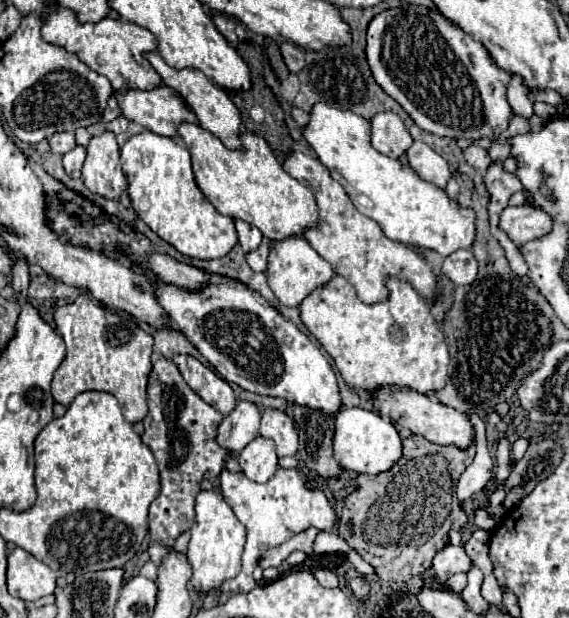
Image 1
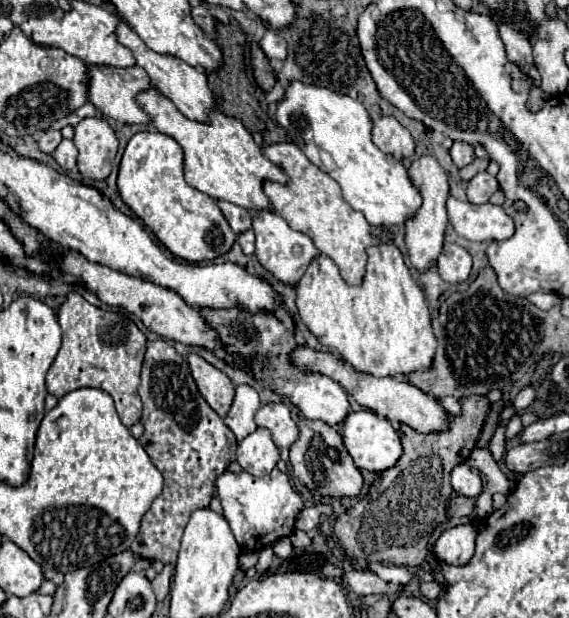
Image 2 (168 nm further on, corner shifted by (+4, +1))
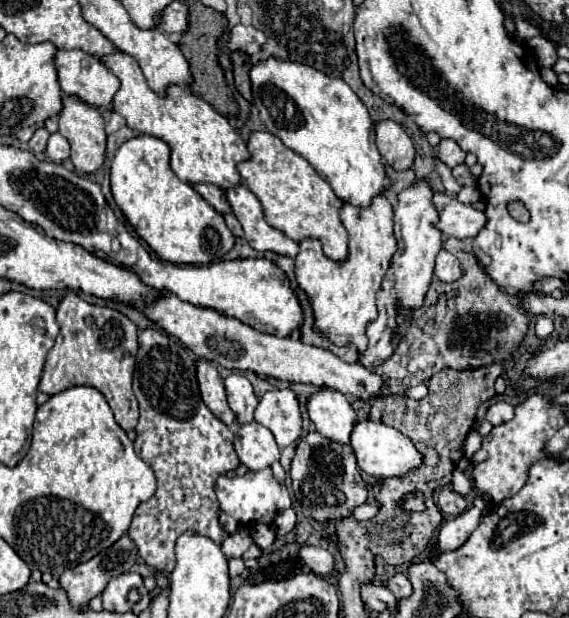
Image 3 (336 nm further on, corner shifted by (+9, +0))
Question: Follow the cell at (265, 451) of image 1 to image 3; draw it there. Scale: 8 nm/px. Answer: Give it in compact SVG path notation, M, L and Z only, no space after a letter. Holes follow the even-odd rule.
M257 422L239 426L233 446L241 464L245 464L249 470L255 472L279 460L279 448L273 440L273 434Z

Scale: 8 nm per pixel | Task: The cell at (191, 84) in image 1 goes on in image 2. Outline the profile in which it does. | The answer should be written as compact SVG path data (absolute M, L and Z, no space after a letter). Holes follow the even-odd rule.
M120 17L120 23L116 25L116 37L124 47L128 47L132 51L136 65L142 67L150 75L156 89L160 89L176 105L176 109L182 115L186 115L188 119L194 119L194 121L208 121L208 113L214 109L214 95L208 89L206 73L202 69L192 67L174 55L158 55L156 51L150 51L146 47L146 43L142 43L142 39L130 29L130 25L122 17Z

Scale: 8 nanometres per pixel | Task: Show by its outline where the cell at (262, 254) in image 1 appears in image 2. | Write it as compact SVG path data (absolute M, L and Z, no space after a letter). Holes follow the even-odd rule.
M244 231L242 235L238 235L238 243L242 245L242 251L246 255L254 253L254 233L252 231Z

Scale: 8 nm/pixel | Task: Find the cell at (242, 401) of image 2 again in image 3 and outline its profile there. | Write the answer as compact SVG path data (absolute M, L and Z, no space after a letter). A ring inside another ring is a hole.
M231 374L225 378L225 390L227 390L229 408L235 412L237 424L243 426L243 424L253 422L253 410L259 400L253 394L251 382L243 378L241 374Z

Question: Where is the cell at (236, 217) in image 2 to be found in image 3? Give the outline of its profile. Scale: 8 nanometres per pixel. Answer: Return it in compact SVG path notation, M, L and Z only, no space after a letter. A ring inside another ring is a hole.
M197 184L197 186L193 186L219 214L229 214L231 212L231 204L229 204L229 200L227 200L227 196L225 196L225 192L221 190L221 188L217 188L217 186L213 186L213 184Z

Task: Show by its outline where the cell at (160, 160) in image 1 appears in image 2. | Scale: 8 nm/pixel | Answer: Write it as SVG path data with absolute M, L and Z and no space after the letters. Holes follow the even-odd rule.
M144 131L128 141L120 161L118 191L122 201L178 259L192 263L212 261L228 253L236 241L236 233L226 223L216 201L184 181L182 147L164 133Z

